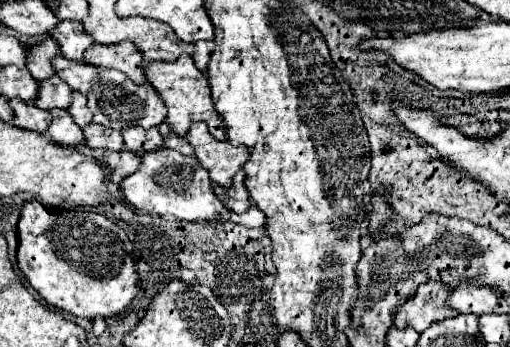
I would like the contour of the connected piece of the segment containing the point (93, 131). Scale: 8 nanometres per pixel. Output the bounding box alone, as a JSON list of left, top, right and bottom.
[84,123,124,151]

